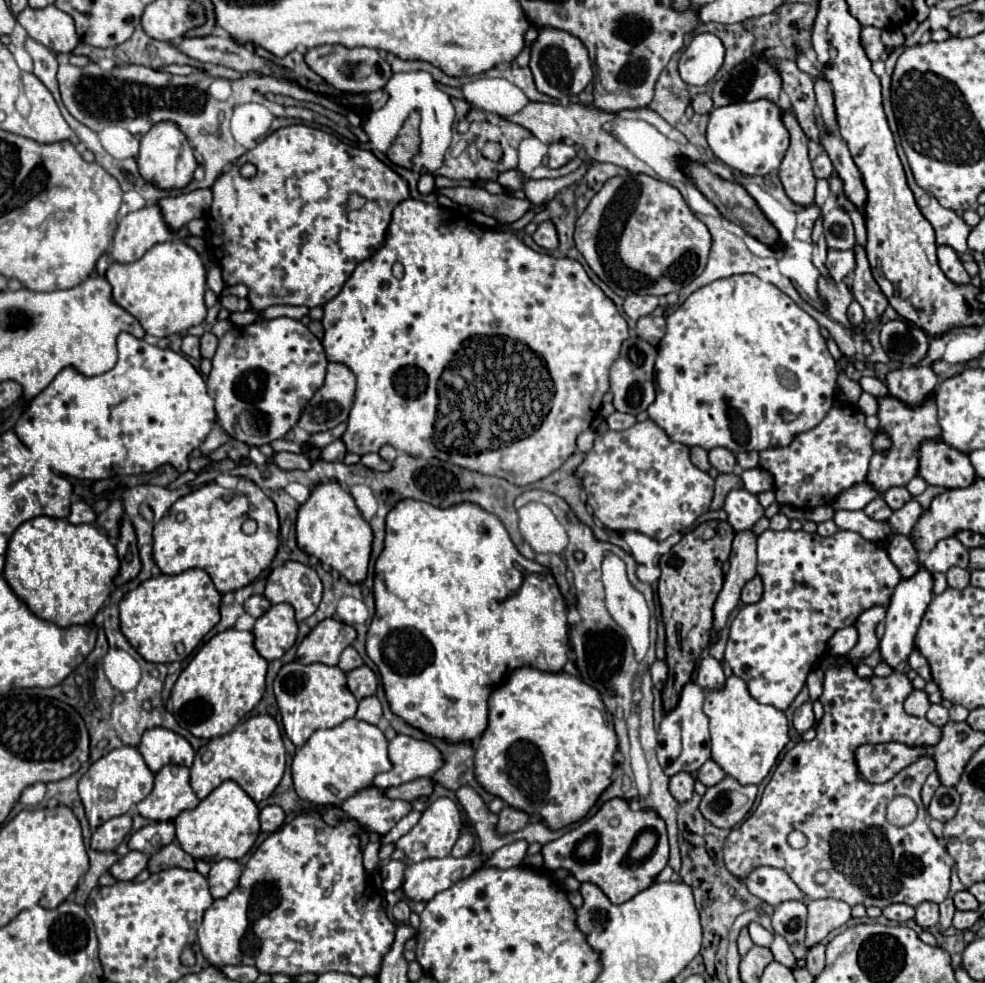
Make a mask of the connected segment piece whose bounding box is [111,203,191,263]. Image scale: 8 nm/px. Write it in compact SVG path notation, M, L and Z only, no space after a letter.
M157 203L145 205L139 211L127 213L115 231L113 237L113 259L117 263L133 263L141 259L153 245L173 241L173 239L187 239L191 237L187 227L177 231L169 229L161 207Z

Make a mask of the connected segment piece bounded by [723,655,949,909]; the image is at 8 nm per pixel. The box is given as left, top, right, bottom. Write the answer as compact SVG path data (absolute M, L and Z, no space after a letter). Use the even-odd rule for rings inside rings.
M831 655L823 659L821 669L825 671L825 681L823 681L823 695L819 697L819 701L823 703L825 715L815 725L817 735L813 741L797 743L793 749L789 749L783 755L771 781L763 791L759 807L745 823L731 829L723 845L725 867L739 879L745 879L755 867L761 865L785 869L789 877L795 881L795 885L809 899L831 897L831 899L841 899L849 905L861 903L865 907L875 905L879 909L891 903L907 903L911 907L917 907L923 901L941 903L949 895L949 867L943 861L945 847L931 833L927 823L927 811L921 803L921 787L927 775L935 771L935 759L923 755L909 767L901 769L893 779L879 785L865 781L855 763L855 749L861 745L897 741L907 747L933 747L941 741L941 729L931 725L927 719L911 717L905 713L903 701L913 691L913 685L903 673L895 671L889 677L873 675L869 679L861 679L855 673L855 665L847 657L831 657ZM905 777L913 779L909 787L903 785ZM897 795L911 797L919 807L917 819L907 827L895 827L885 819L887 801L895 799ZM795 829L803 831L807 837L807 845L803 849L791 849L787 843L787 835ZM819 869L825 869L829 873L829 881L825 885L817 885L813 881L813 875Z

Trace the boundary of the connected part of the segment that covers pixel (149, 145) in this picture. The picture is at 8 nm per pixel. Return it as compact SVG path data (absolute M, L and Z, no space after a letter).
M173 121L155 123L141 137L141 147L139 147L137 163L139 163L141 177L145 181L161 187L161 189L181 189L181 187L185 187L191 181L193 171L197 167L197 161L193 157L193 149L191 149L187 137L181 133L181 129Z

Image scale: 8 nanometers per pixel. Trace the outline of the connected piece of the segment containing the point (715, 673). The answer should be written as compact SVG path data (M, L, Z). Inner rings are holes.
M703 655L697 667L697 679L695 679L703 689L711 691L711 689L721 689L725 683L725 675L721 669L721 663L711 657L711 655Z

